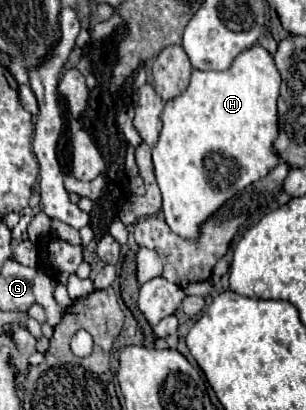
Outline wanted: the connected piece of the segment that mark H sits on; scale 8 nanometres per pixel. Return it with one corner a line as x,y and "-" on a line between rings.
256,44
238,54
226,72
194,70
190,86
178,98
166,102
160,138
152,148
152,160
156,180
162,190
164,220
172,232
194,240
202,220
214,214
226,200
230,200
230,196
264,178
276,164
280,164
280,158
272,150
272,142
278,136
276,100
280,94
280,82
282,80
272,56

